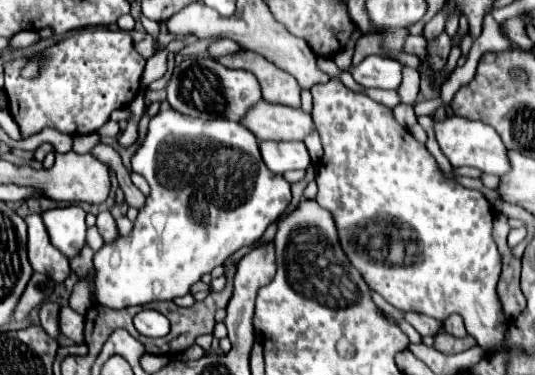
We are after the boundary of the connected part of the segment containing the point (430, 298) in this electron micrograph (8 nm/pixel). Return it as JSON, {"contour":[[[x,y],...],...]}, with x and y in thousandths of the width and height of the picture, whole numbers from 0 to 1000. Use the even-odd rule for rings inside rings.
{"contour":[[[619,211],[607,227],[589,227],[581,248],[581,307],[607,397],[589,477],[596,499],[593,541],[622,573],[637,664],[645,669],[656,707],[679,733],[690,771],[705,776],[746,829],[776,829],[821,856],[832,856],[843,835],[858,835],[869,856],[873,888],[892,904],[895,925],[907,941],[944,936],[944,888],[951,877],[951,861],[936,835],[936,808],[925,776],[936,728],[936,685],[918,632],[921,563],[903,515],[892,504],[873,504],[854,483],[832,477],[806,408],[738,323],[735,296],[697,269],[682,248],[649,237],[634,211]],[[705,579],[735,579],[735,589],[757,589],[772,627],[779,627],[776,669],[768,675],[772,691],[764,691],[761,707],[712,707],[708,696],[697,696],[697,685],[675,685],[675,675],[660,675],[660,643],[652,643],[652,621],[660,621],[660,611],[667,611],[675,589],[705,589]]]}

